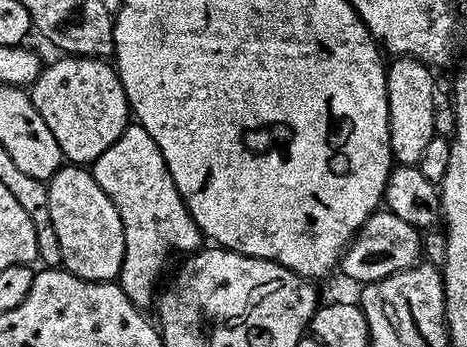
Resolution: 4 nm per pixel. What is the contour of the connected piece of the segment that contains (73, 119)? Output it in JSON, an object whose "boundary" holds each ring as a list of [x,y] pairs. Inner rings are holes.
{"boundary":[[[59,56],[59,61],[47,64],[29,90],[30,102],[40,111],[40,119],[48,123],[52,139],[60,143],[67,162],[89,166],[131,124],[130,104],[118,78],[118,70],[109,60],[100,57]]]}

